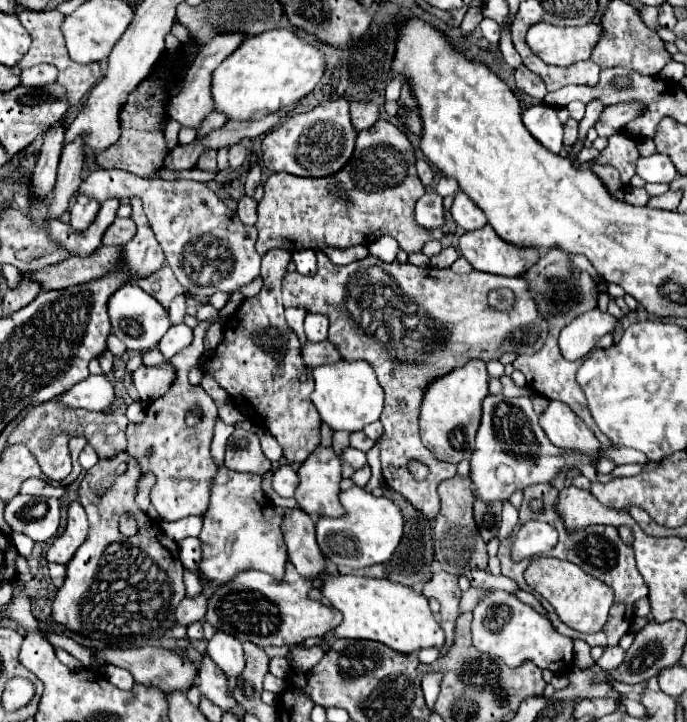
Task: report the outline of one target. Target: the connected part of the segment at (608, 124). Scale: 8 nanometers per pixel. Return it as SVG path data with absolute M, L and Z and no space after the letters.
M636 101L630 103L620 103L620 105L612 105L606 107L602 111L602 115L598 117L594 129L598 131L600 137L610 137L614 133L618 133L622 129L622 125L630 123L634 117L638 117L642 113L642 105Z

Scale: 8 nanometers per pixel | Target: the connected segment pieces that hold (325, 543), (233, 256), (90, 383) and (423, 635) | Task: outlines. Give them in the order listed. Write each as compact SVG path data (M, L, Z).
M360 487L342 491L340 503L346 509L346 515L336 519L320 517L316 523L316 535L322 553L336 565L348 565L354 569L386 563L386 557L392 557L402 539L404 519L400 507L386 497L374 497Z
M98 169L82 181L80 193L94 197L100 203L110 197L140 197L150 227L166 253L166 263L190 295L210 297L216 291L232 295L260 275L260 255L254 249L256 227L242 225L238 219L236 235L236 225L232 225L234 213L206 183L150 181L122 169Z
M92 375L84 381L80 381L78 385L74 385L74 389L66 391L62 397L58 397L66 407L72 409L86 409L86 411L106 411L114 399L114 387L112 383L104 377L104 375Z
M338 575L324 581L322 595L344 615L344 621L328 635L328 639L372 639L402 655L410 655L426 647L442 647L446 641L440 623L428 607L428 599L410 587L402 587L400 583Z

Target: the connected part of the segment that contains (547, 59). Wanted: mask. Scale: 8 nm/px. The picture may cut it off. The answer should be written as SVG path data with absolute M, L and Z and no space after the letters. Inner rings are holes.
M536 23L528 29L526 41L544 63L572 65L576 61L590 59L600 35L602 27L598 23L582 27L554 27L548 23Z

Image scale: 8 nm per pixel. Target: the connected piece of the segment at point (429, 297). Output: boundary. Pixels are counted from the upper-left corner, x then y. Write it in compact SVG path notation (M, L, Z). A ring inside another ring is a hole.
M316 251L316 257L318 257L318 273L314 277L304 277L300 273L288 273L284 279L282 279L282 295L284 295L284 307L304 307L306 311L310 313L324 313L328 315L330 319L330 331L328 331L328 339L338 345L340 353L342 353L342 359L344 361L366 361L374 367L376 371L376 377L378 377L378 383L382 385L384 393L386 393L386 405L384 405L384 413L380 417L382 425L384 425L384 433L380 437L380 461L382 461L382 475L384 475L384 481L390 489L398 491L402 497L406 497L420 513L424 513L428 519L434 519L440 511L440 497L438 497L438 483L450 479L456 475L456 465L450 465L450 463L442 463L438 461L420 441L420 433L418 433L418 413L420 413L420 403L422 403L422 391L426 389L426 385L434 379L434 377L440 377L442 373L450 373L462 365L466 365L466 361L470 359L482 359L484 363L492 361L492 359L500 359L504 353L508 351L514 351L518 355L534 355L538 349L542 349L546 337L548 337L548 325L546 321L542 321L542 313L538 313L538 307L534 305L534 299L530 297L530 287L526 285L526 281L522 277L500 277L500 275L488 275L488 273L480 273L480 271L470 271L468 275L456 275L452 269L436 269L436 267L416 267L412 263L398 263L398 261L392 261L392 263L384 263L380 261L378 257L374 255L368 255L360 261L354 261L350 265L334 265L322 251ZM502 287L512 287L514 291L514 299L516 299L516 305L510 309L510 311L500 311L500 309L494 309L488 305L488 293L494 291L494 289L502 289ZM410 461L420 461L428 467L430 475L424 479L424 481L416 481L412 477L412 473L408 471L408 463Z

